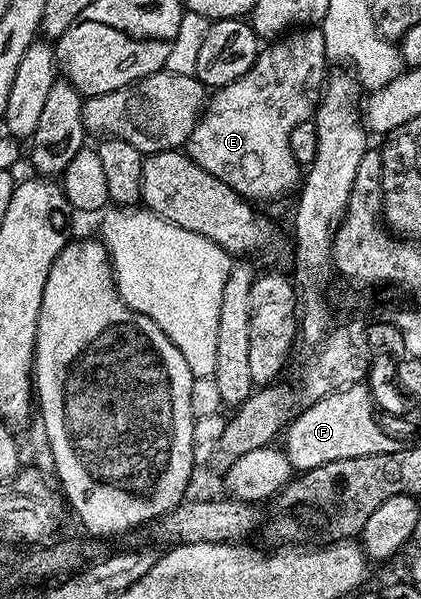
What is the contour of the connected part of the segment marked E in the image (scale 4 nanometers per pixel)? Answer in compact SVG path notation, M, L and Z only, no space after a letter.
M304 26L265 43L254 66L250 66L242 78L211 93L206 111L196 123L186 145L189 159L251 202L276 200L287 188L295 189L302 180L302 166L294 154L290 154L290 134L294 126L313 119L329 68L326 38L319 27Z

